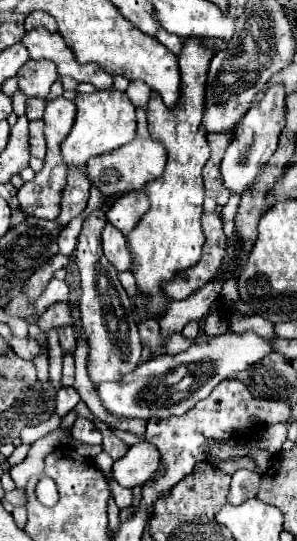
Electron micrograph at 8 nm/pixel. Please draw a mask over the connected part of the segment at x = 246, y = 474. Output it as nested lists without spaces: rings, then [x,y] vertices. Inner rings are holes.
[[[240,469],[232,475],[232,483],[230,483],[230,493],[228,493],[228,503],[230,505],[240,505],[246,499],[256,497],[260,489],[260,475],[254,471],[246,471]]]

